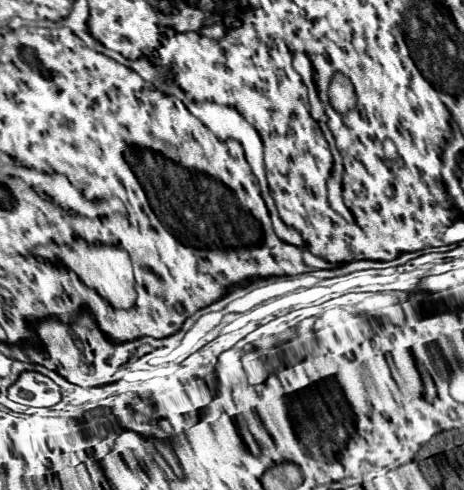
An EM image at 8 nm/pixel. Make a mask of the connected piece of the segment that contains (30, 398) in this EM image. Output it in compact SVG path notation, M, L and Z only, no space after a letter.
M22 372L8 388L8 398L24 406L54 406L60 402L60 388L40 372Z

